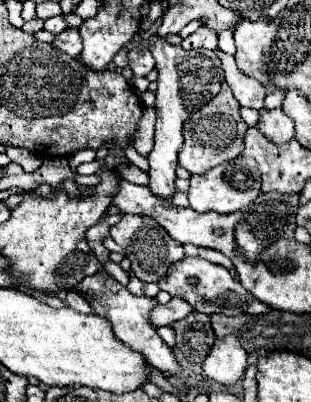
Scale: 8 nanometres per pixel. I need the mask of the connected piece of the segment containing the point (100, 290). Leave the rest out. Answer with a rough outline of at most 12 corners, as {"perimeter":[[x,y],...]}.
{"perimeter":[[106,272],[76,292],[114,336],[166,376],[182,372],[150,322],[156,298]]}

